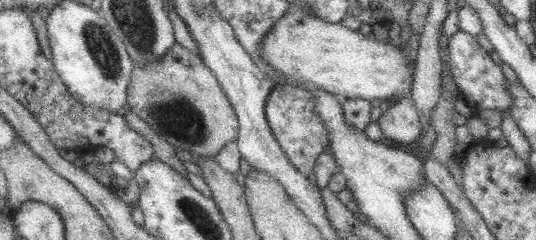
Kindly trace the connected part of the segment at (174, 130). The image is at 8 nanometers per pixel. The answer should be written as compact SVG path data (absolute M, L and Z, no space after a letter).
M176 41L153 64L143 66L133 62L133 70L127 85L127 99L128 111L144 120L175 149L186 150L192 155L216 157L230 141L238 139L239 124L234 107L228 102L217 77L204 65L198 54L183 48Z

